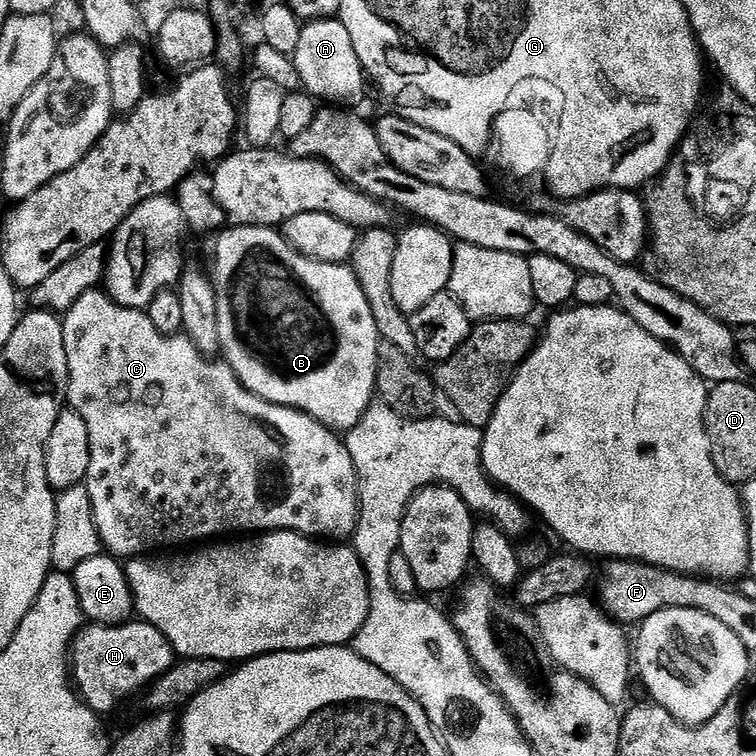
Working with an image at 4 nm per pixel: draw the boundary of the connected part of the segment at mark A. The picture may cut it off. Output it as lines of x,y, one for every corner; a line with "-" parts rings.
339,18
307,21
300,29
294,59
303,91
309,96
336,106
356,106
363,98
366,73
354,42
350,42
350,30

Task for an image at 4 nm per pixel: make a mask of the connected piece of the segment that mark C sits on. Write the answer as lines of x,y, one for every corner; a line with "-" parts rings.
93,290
82,294
82,298
78,298
78,302
74,302
74,306
70,306
67,312
63,313
62,319
68,359
66,404
71,411
83,418
86,430
90,430
90,470
86,487
90,494
90,506
94,510
94,526
100,535
101,545
111,555
117,558
136,558
141,554
151,553
148,551
155,544
192,546
213,538
224,538
229,534
300,532
303,536
344,542
355,532
360,513
360,495
356,485
354,462
348,453
347,443
331,428
319,424
313,416
307,416
304,412
258,398
250,390
246,390
246,386
242,386
232,367
225,364
223,359
209,359
183,334
162,334
156,329
154,322
150,322
147,311
115,304
107,291

